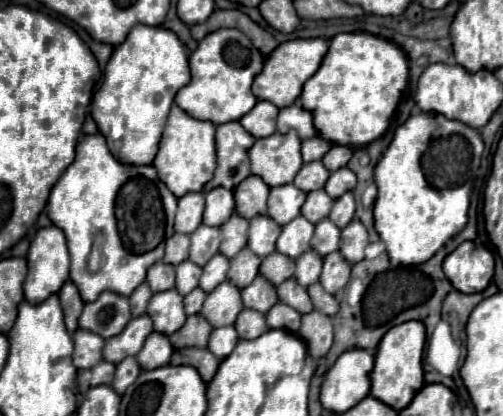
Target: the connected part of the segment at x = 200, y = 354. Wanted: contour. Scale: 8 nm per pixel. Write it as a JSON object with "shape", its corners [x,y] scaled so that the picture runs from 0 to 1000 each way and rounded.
{"shape":[[[362,837],[362,841],[350,841],[342,851],[338,875],[382,875],[382,885],[390,885],[398,894],[398,909],[406,918],[417,918],[421,904],[429,899],[429,885],[433,885],[437,870],[425,861],[425,851],[417,841]]]}

